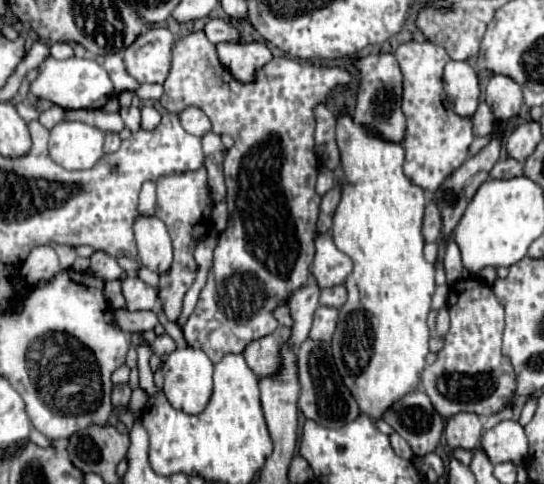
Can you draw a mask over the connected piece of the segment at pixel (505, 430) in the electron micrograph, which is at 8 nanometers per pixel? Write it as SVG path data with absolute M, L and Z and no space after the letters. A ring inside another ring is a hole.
M502 420L482 434L482 448L492 464L512 462L520 466L528 456L528 438L516 420Z

